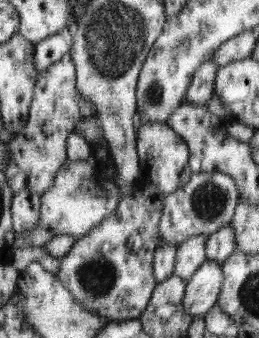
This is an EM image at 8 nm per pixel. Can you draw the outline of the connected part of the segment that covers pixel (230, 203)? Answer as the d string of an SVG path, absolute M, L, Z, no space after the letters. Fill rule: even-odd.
M192 173L190 180L176 192L165 196L163 220L159 224L160 245L180 245L194 236L207 237L227 227L234 218L240 192L235 178L223 173Z

